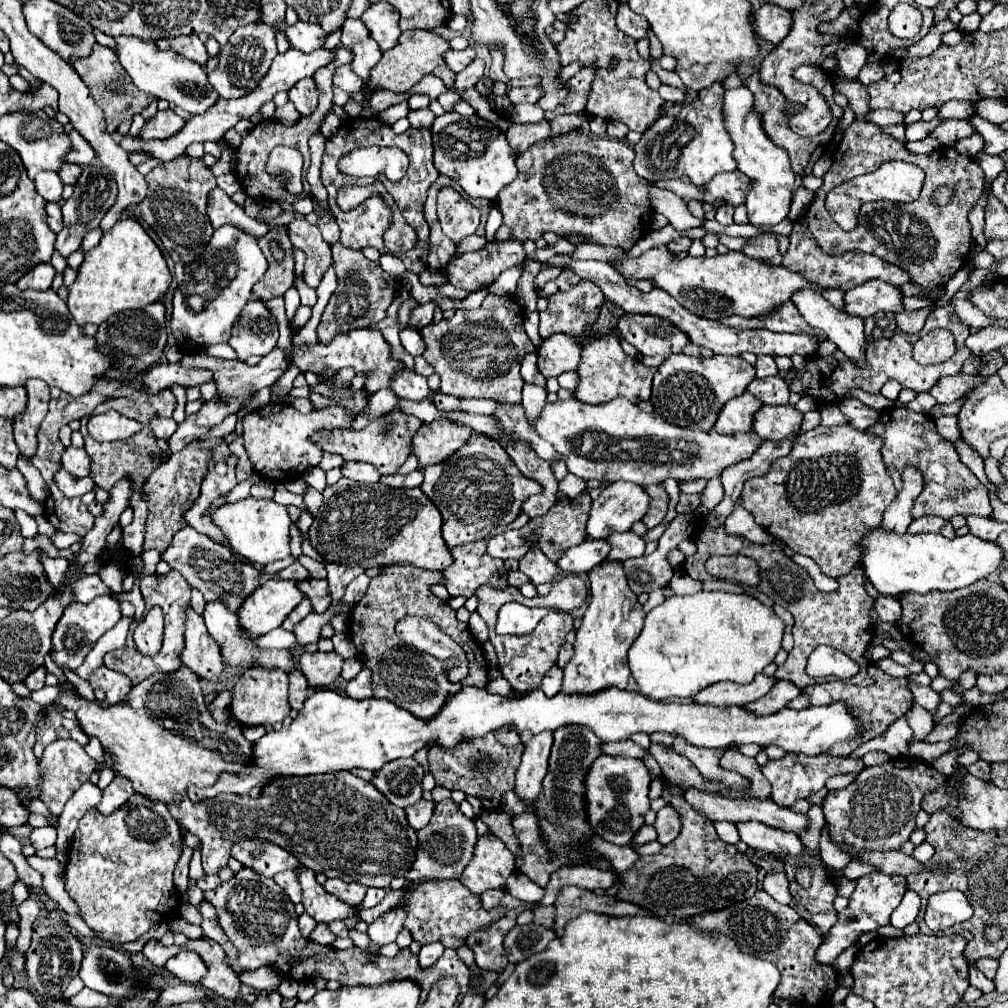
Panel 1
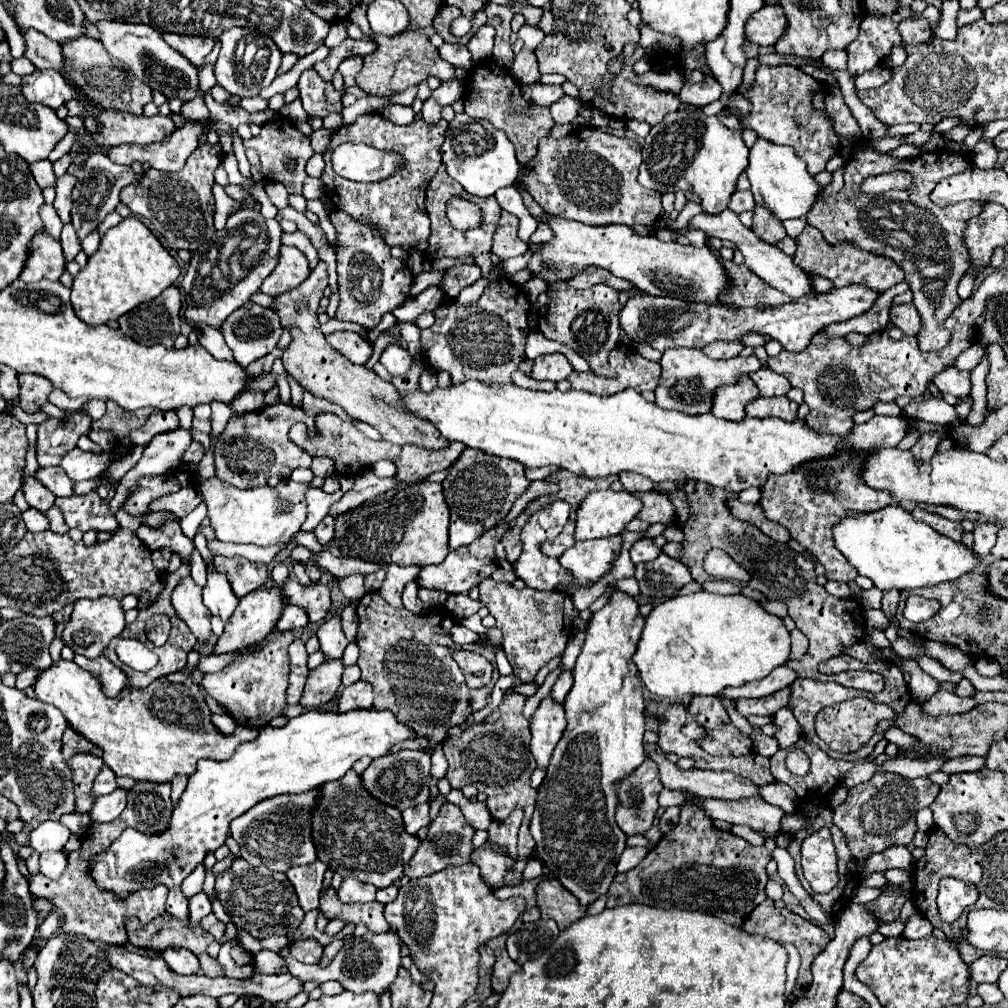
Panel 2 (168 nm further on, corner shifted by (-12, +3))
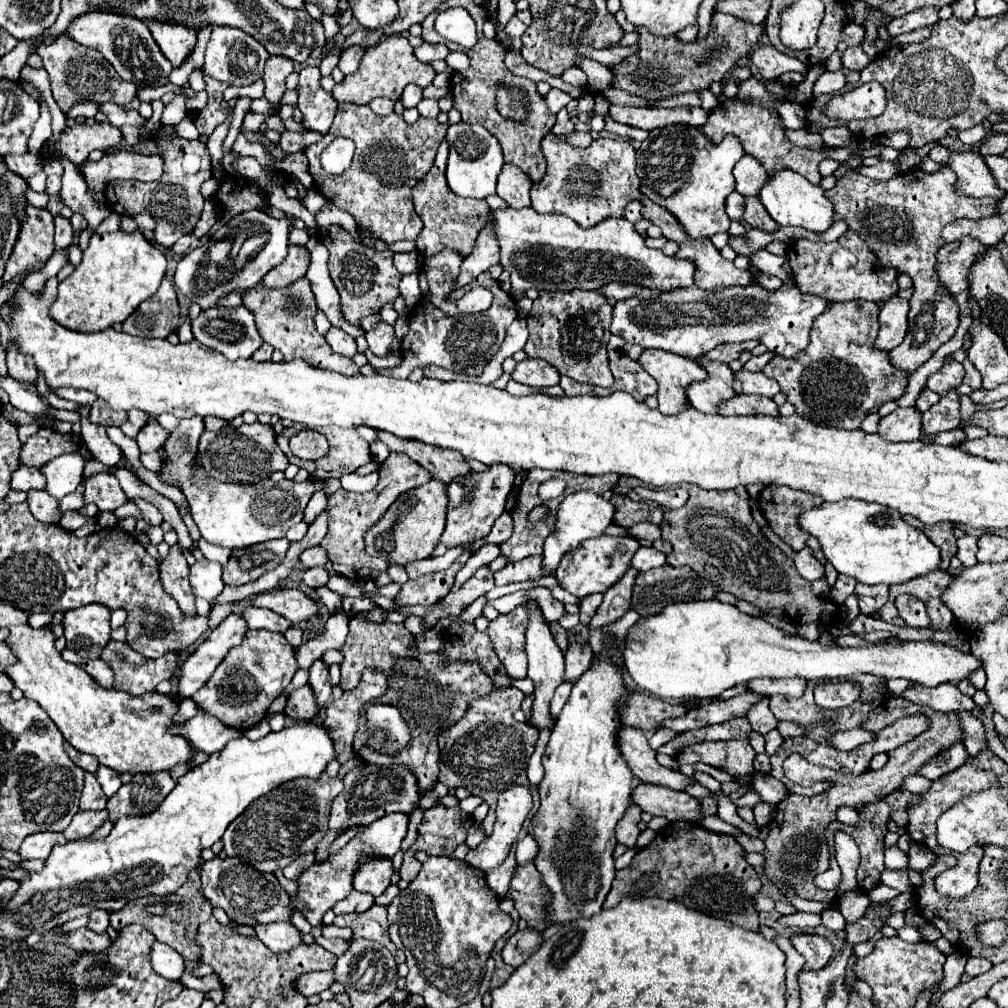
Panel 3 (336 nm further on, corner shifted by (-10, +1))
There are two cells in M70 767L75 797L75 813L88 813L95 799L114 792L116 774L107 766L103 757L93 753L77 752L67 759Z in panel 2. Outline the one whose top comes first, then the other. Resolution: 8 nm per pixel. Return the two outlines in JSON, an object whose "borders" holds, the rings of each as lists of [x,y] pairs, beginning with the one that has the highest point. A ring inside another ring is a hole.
{"borders":[[[[77,752],[67,759],[67,767],[70,767],[75,797],[73,812],[90,812],[95,803],[95,799],[91,797],[91,785],[100,773],[104,763],[103,757],[85,752]]],[[[104,763],[100,773],[91,785],[91,797],[97,799],[100,796],[114,792],[117,788],[116,782],[116,774]]]]}

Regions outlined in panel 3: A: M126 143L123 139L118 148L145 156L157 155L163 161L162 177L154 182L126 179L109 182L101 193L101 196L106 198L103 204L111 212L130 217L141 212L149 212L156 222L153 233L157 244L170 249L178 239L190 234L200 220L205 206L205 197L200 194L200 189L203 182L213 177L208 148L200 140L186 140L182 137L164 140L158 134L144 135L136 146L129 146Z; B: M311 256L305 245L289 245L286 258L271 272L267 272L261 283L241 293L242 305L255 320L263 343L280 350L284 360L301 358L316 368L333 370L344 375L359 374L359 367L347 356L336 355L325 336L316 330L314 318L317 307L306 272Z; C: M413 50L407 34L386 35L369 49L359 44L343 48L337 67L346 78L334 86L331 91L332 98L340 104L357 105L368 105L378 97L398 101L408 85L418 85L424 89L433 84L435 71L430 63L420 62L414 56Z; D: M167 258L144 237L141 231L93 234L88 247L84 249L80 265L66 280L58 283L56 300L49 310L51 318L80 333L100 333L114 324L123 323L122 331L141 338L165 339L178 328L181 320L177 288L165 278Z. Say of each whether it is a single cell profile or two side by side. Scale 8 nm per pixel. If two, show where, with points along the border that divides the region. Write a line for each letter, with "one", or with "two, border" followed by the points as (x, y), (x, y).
A: one
B: two, border (305, 277), (299, 277), (284, 287), (270, 288), (261, 283)
C: two, border (367, 49), (361, 55), (359, 63), (353, 72), (346, 75)
D: two, border (164, 277), (155, 291), (122, 322)

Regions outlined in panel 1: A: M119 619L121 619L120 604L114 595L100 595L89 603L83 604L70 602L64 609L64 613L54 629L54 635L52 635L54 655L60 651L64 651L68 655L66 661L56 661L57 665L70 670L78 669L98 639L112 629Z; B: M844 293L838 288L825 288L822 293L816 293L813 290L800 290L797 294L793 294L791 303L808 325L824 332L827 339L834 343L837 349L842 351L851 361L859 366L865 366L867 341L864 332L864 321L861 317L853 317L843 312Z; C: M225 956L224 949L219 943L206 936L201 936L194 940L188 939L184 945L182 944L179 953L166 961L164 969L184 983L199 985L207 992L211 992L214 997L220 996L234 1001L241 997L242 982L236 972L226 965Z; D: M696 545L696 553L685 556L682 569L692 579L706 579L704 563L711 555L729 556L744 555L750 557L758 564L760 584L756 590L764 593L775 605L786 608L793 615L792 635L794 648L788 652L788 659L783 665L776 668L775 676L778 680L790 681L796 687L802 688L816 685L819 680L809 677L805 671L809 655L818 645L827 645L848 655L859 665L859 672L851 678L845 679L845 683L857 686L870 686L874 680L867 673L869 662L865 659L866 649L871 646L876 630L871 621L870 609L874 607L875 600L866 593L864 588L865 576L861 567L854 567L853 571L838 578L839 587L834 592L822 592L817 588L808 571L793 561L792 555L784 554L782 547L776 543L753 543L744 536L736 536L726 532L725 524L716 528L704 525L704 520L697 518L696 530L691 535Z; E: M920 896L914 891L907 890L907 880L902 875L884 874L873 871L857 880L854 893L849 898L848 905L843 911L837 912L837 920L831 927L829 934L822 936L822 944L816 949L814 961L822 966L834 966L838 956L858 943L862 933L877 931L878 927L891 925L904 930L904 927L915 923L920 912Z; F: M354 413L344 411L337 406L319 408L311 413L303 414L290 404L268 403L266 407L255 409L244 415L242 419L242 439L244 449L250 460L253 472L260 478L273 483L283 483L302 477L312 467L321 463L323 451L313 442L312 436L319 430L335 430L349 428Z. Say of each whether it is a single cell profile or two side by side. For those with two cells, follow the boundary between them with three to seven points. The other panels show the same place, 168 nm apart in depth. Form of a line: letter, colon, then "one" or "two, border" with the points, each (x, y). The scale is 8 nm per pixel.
A: one
B: two, border (821, 293), (828, 301), (842, 310)
C: two, border (181, 950), (191, 950), (205, 965), (206, 971), (198, 981), (198, 984)
D: one
E: two, border (906, 889), (903, 897), (891, 912), (889, 923)
F: one

